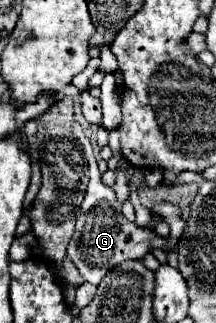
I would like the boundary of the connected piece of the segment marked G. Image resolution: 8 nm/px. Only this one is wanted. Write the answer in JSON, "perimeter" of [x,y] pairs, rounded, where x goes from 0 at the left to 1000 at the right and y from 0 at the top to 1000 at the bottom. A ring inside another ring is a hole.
{"perimeter":[[[338,378],[338,409],[356,424],[380,471],[407,495],[412,563],[398,582],[398,607],[370,632],[370,669],[352,681],[352,718],[315,755],[315,799],[333,805],[333,817],[361,830],[361,842],[426,879],[454,879],[472,867],[472,854],[491,854],[519,830],[556,824],[574,805],[620,805],[620,799],[667,799],[667,786],[694,774],[694,762],[713,768],[769,768],[769,737],[722,731],[704,712],[685,706],[648,706],[620,687],[593,687],[565,669],[556,632],[528,607],[528,588],[500,582],[472,563],[468,533],[454,523],[449,495],[435,486],[417,433],[394,421],[375,387]]]}

